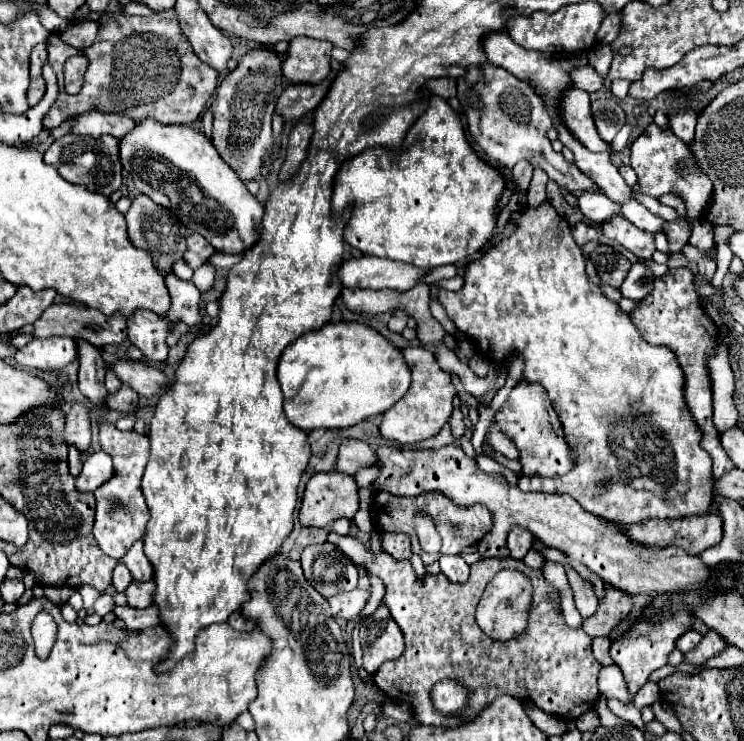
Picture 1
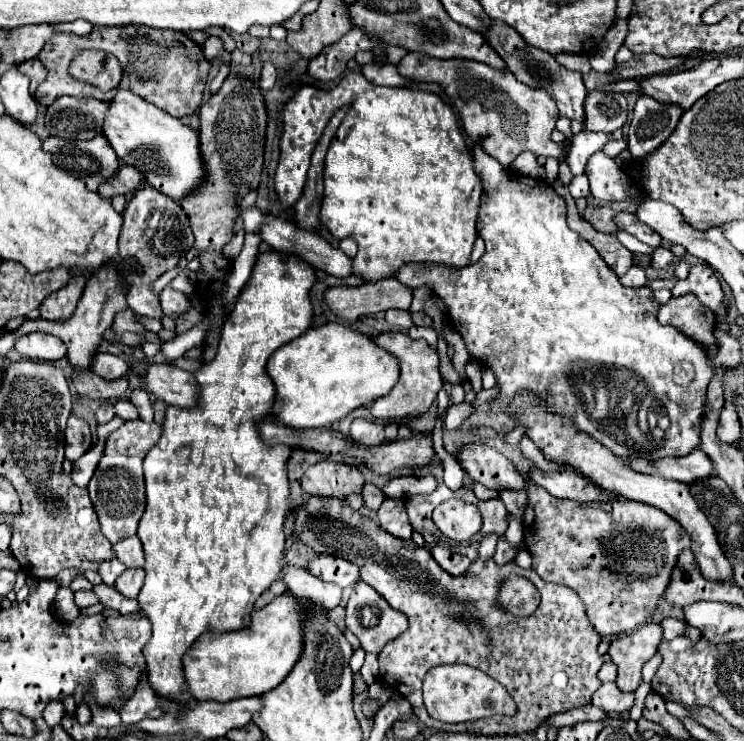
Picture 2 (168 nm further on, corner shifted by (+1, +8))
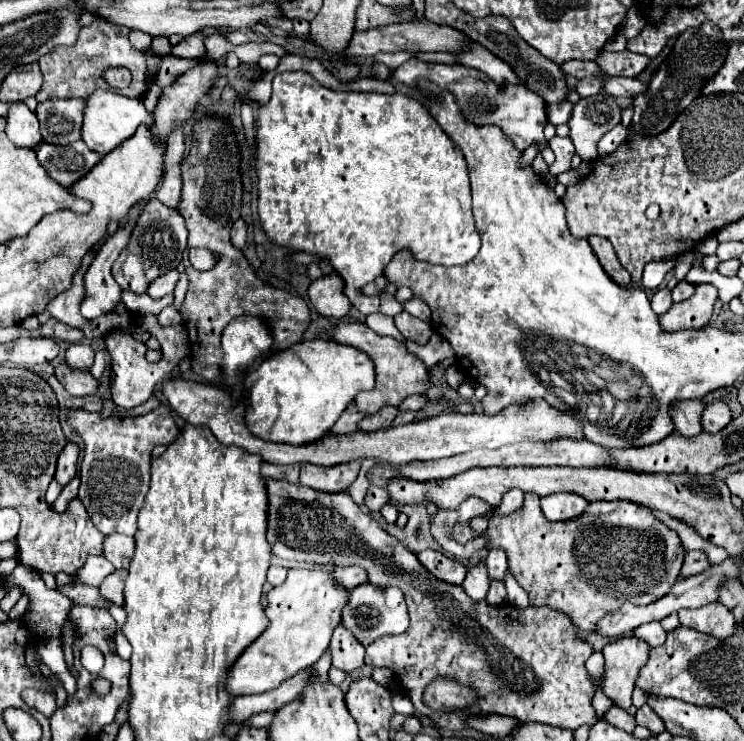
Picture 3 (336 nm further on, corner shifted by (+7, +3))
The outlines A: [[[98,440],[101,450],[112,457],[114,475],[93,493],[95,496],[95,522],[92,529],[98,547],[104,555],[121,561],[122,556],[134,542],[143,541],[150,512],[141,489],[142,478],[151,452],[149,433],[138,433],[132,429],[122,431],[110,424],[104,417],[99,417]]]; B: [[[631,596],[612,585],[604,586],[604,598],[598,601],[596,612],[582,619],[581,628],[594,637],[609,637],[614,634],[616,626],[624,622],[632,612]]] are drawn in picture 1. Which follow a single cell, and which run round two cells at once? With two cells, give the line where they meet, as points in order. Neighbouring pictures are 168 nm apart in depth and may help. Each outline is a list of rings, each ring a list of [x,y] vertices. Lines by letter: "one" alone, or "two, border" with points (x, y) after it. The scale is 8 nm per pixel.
A: one
B: one

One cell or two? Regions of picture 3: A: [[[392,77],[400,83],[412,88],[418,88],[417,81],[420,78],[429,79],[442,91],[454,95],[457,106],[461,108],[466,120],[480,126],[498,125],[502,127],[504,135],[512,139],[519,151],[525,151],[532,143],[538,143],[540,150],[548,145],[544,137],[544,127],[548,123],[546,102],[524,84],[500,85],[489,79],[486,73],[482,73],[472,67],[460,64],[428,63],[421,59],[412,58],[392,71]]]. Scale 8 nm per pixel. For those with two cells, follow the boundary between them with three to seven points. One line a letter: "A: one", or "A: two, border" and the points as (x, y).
A: one

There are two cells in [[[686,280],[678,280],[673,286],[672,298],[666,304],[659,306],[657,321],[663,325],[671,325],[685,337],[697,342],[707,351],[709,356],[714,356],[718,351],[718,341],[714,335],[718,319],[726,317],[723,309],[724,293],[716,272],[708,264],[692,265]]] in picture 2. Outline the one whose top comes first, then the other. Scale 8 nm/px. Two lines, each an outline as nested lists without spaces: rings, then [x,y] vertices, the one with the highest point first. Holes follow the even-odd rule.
[[[708,264],[692,265],[686,280],[675,282],[671,292],[672,297],[683,294],[695,294],[706,308],[711,309],[718,319],[726,317],[723,309],[724,293],[716,272]]]
[[[695,294],[672,297],[666,304],[660,305],[657,321],[663,325],[673,326],[679,333],[697,342],[709,356],[717,353],[718,341],[714,330],[718,318],[695,297]]]

